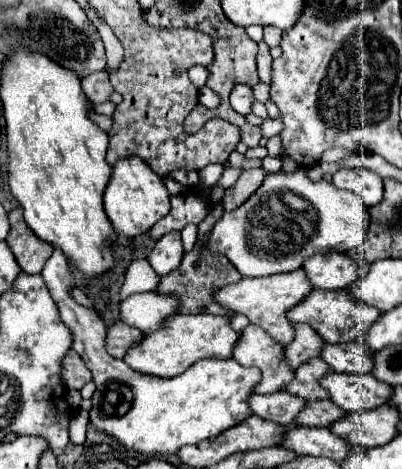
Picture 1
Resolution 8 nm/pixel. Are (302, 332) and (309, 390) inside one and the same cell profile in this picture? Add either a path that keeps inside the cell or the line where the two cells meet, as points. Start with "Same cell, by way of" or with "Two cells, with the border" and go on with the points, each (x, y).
Two cells, with the border (294, 371), (296, 368), (299, 368), (299, 365), (302, 365), (304, 362), (307, 362), (312, 358), (319, 357)

